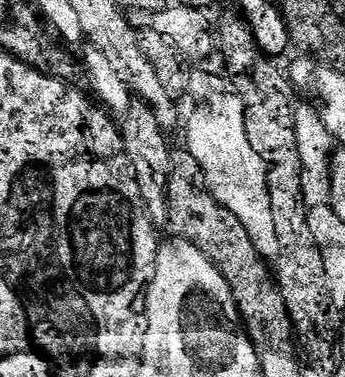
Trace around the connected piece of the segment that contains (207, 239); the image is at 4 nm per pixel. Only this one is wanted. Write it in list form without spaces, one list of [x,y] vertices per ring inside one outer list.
[[[187,158],[185,162],[178,168],[175,166],[168,175],[170,188],[167,188],[166,200],[172,203],[168,209],[170,231],[198,246],[222,271],[231,284],[233,306],[243,320],[250,315],[290,315],[286,308],[286,296],[276,289],[275,280],[274,283],[270,280],[270,271],[262,260],[263,252],[252,241],[252,237],[248,237],[248,229],[244,229],[240,217],[224,209],[224,205],[220,205],[216,197],[212,197],[196,160]]]

